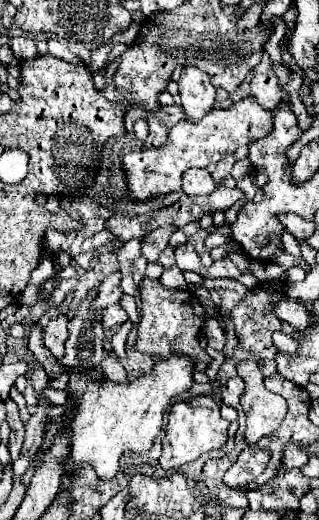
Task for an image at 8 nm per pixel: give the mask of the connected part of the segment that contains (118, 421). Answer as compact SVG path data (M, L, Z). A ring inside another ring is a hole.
M37 323L29 333L29 349L43 365L49 379L69 373L67 405L61 413L61 421L71 433L71 449L65 461L65 475L69 479L73 479L73 475L77 475L81 469L93 467L99 481L111 481L119 473L121 453L147 453L161 433L163 413L169 407L171 399L193 385L193 361L187 357L169 357L163 363L155 363L151 375L143 375L127 383L115 383L111 379L95 381L85 373L67 371L57 363L55 357L51 357L51 351L43 345L43 329ZM71 397L75 397L75 401L71 401Z

